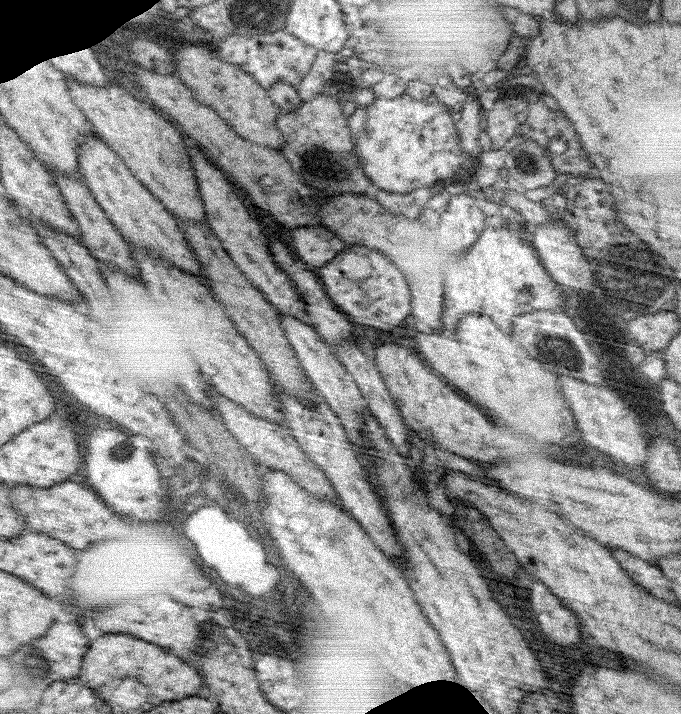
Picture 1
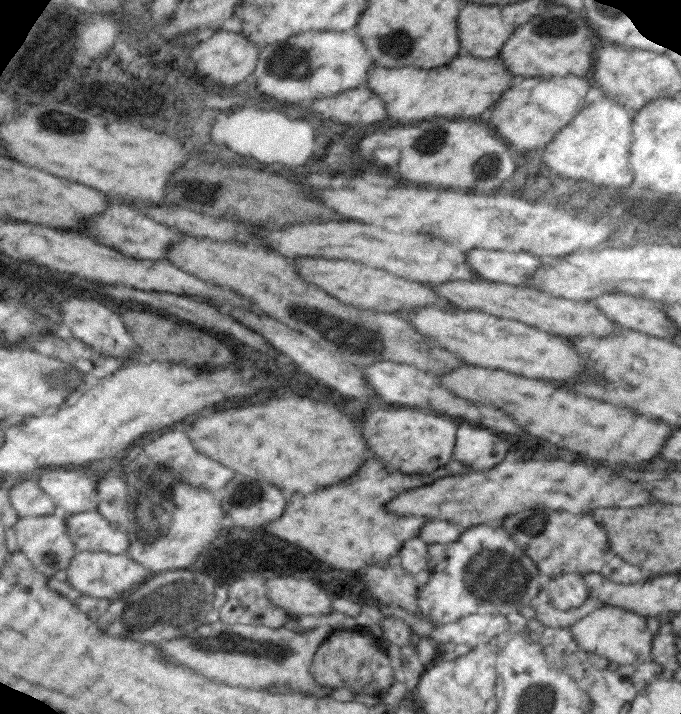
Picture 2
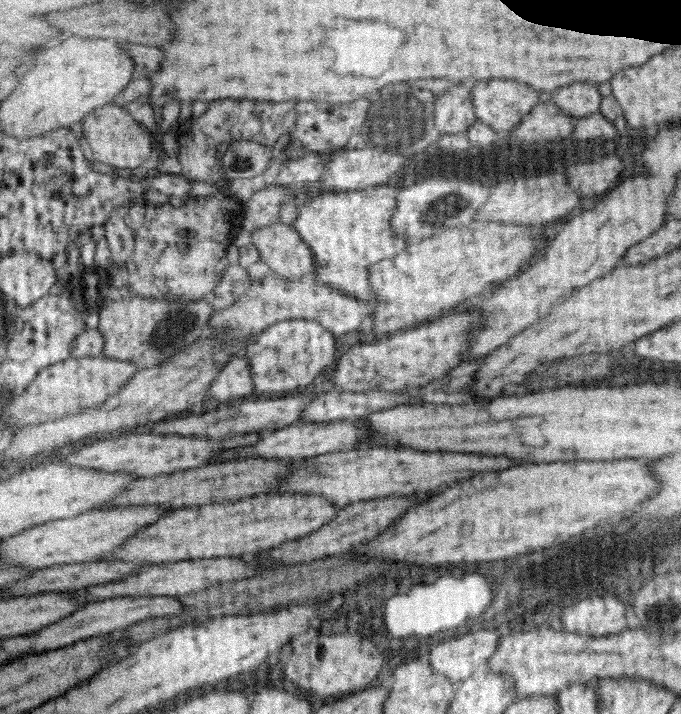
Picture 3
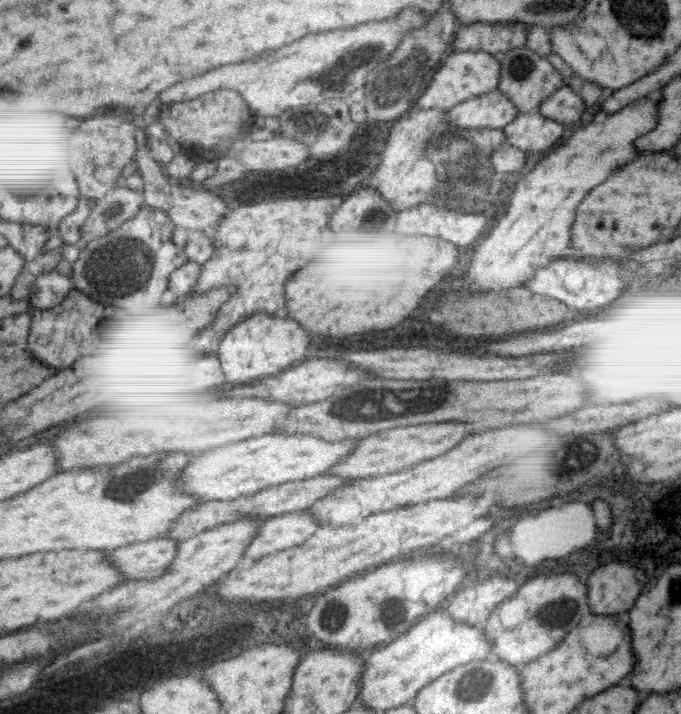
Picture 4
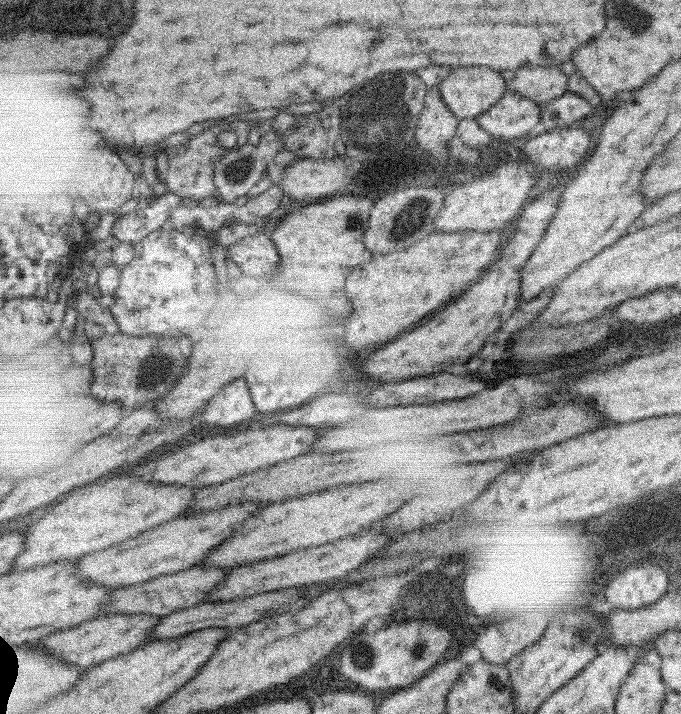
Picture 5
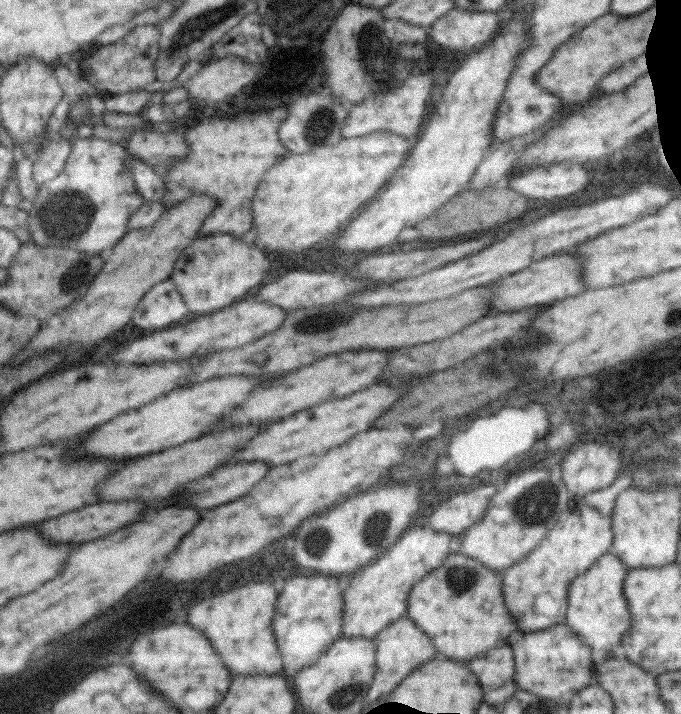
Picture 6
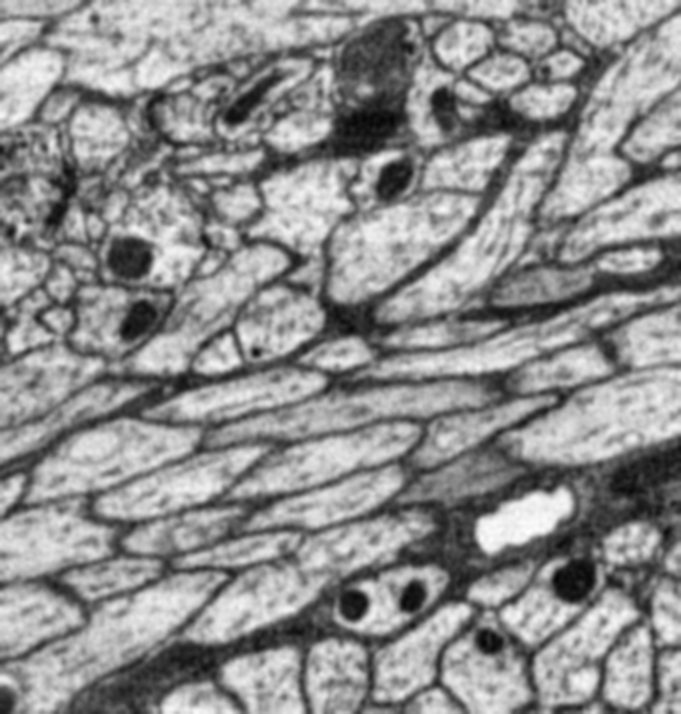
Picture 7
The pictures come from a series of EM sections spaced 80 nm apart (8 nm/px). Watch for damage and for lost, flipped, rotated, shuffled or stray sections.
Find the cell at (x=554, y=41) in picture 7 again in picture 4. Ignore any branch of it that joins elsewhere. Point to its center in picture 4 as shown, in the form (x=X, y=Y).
(x=528, y=79)

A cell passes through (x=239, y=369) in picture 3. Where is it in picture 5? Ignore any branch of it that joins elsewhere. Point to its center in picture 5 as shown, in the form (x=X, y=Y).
(x=233, y=405)

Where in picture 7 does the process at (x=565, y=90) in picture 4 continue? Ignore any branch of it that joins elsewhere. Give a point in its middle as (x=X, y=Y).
(x=561, y=65)

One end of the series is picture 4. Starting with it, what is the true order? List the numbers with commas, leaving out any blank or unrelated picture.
4, 2, 6, 7, 5, 1, 3

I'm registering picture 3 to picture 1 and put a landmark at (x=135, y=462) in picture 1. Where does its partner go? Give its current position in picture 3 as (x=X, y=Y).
(x=335, y=644)

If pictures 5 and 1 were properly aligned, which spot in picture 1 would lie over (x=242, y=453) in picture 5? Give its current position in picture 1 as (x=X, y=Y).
(x=269, y=268)

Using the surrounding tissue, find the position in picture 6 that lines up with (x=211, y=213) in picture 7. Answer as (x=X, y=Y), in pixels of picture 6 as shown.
(x=149, y=162)

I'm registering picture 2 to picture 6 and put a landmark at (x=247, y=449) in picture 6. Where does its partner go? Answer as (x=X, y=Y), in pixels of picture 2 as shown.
(x=489, y=282)

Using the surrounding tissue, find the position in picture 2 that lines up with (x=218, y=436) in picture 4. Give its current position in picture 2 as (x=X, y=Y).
(x=495, y=381)

